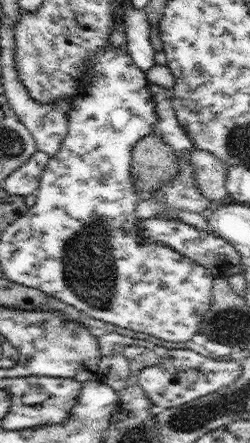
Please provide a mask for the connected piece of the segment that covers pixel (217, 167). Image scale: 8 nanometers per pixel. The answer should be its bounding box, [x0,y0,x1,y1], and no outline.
[191,150,228,205]

